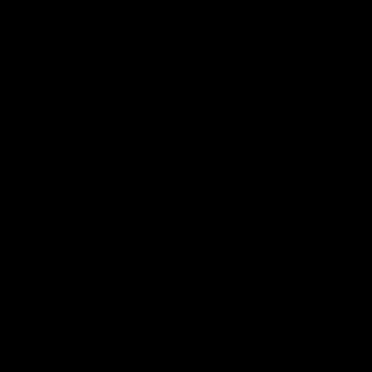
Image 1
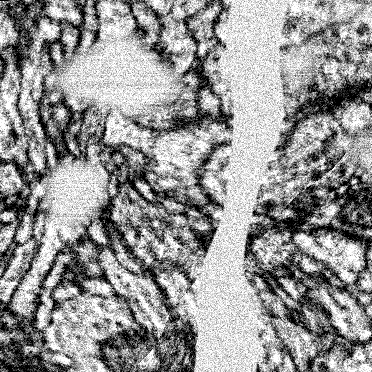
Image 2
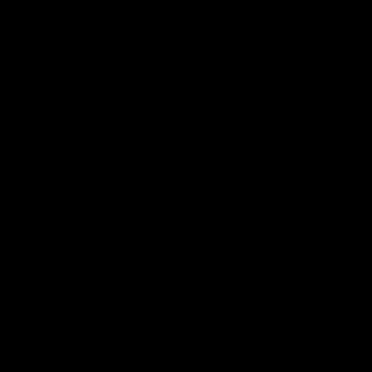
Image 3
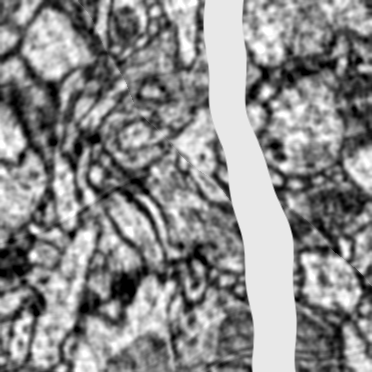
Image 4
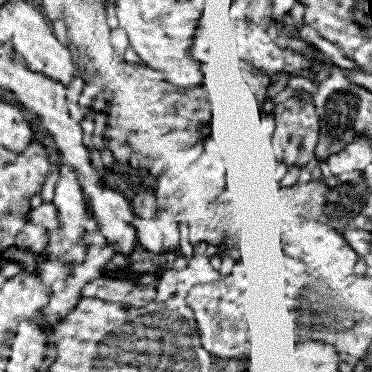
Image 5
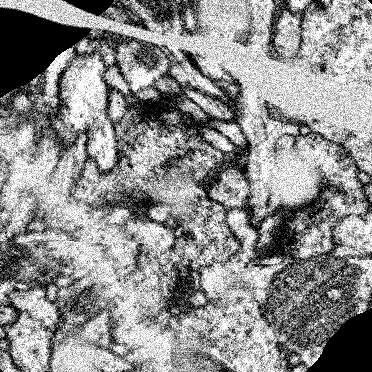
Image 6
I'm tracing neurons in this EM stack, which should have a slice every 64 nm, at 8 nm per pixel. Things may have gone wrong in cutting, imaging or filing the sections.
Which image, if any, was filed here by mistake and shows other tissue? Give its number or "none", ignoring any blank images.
none

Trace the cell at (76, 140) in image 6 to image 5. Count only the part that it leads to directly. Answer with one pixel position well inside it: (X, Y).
(247, 39)

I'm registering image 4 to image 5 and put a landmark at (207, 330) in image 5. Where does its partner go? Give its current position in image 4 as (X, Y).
(179, 354)

